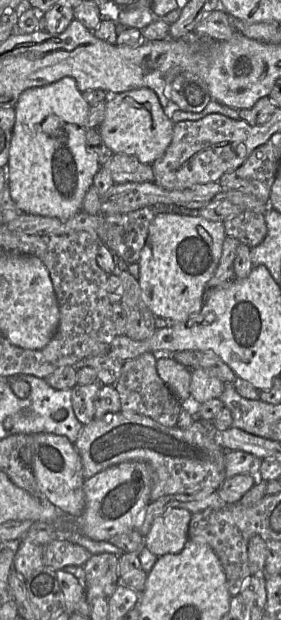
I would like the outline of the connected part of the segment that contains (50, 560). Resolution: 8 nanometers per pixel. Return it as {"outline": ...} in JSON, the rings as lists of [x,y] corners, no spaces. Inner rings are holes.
{"outline":[[[55,539],[43,546],[43,564],[55,571],[66,565],[84,566],[92,555],[81,545],[64,539]]]}

